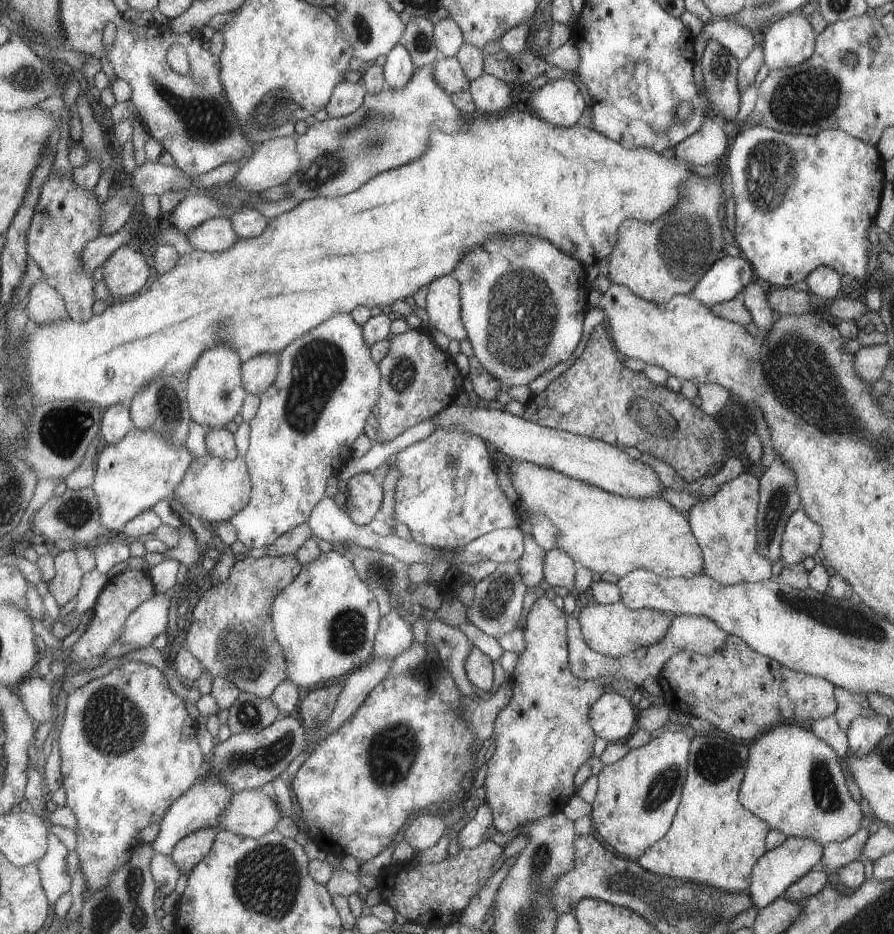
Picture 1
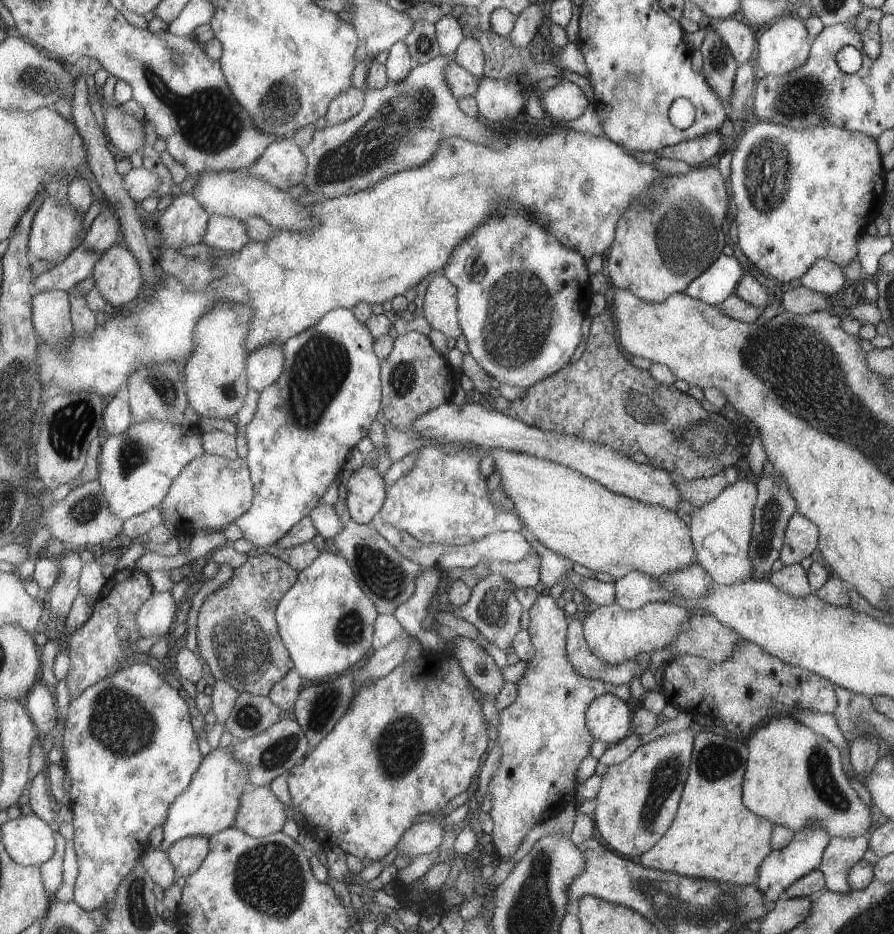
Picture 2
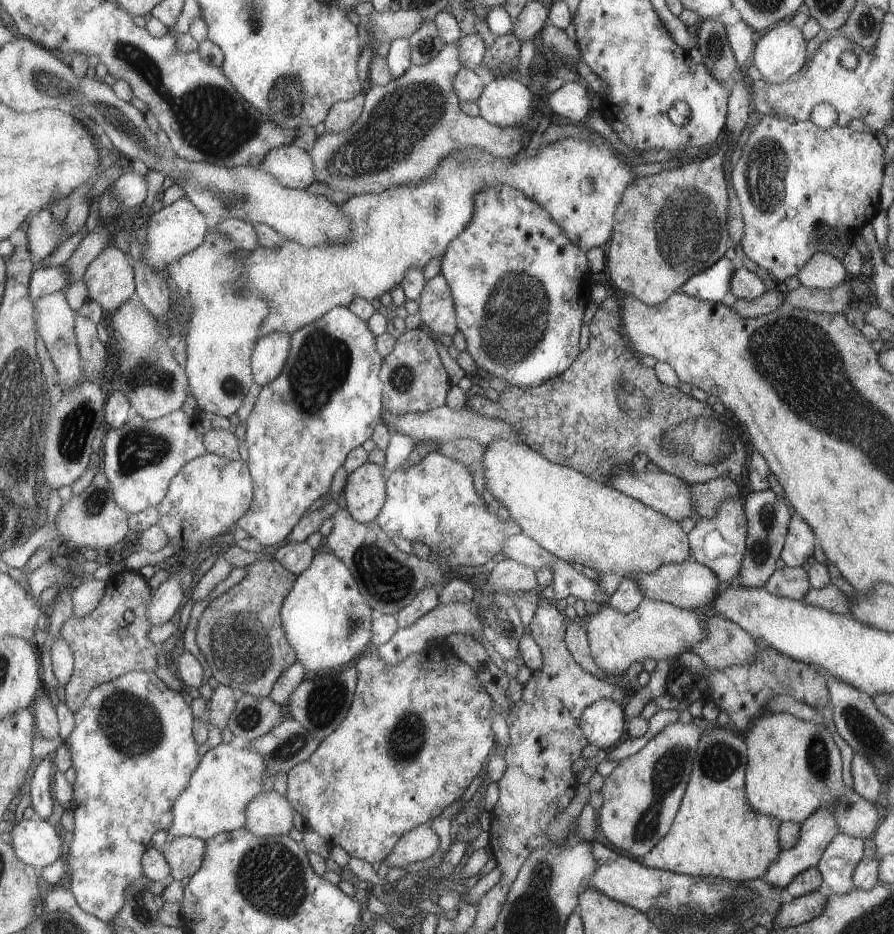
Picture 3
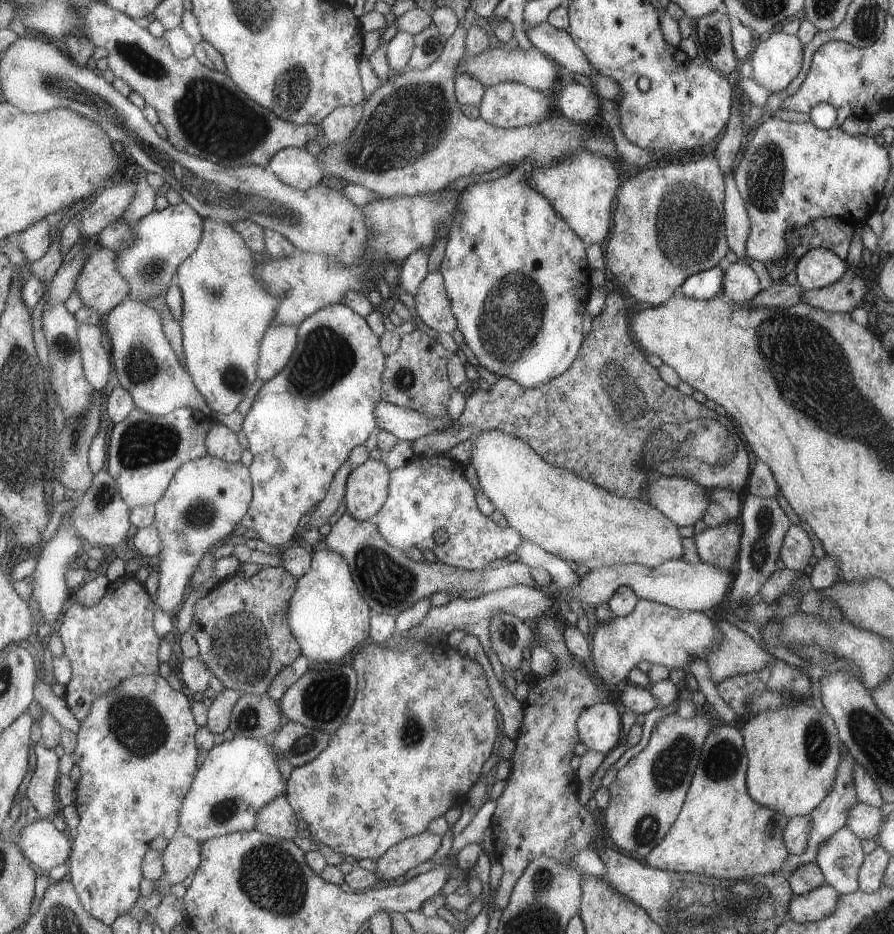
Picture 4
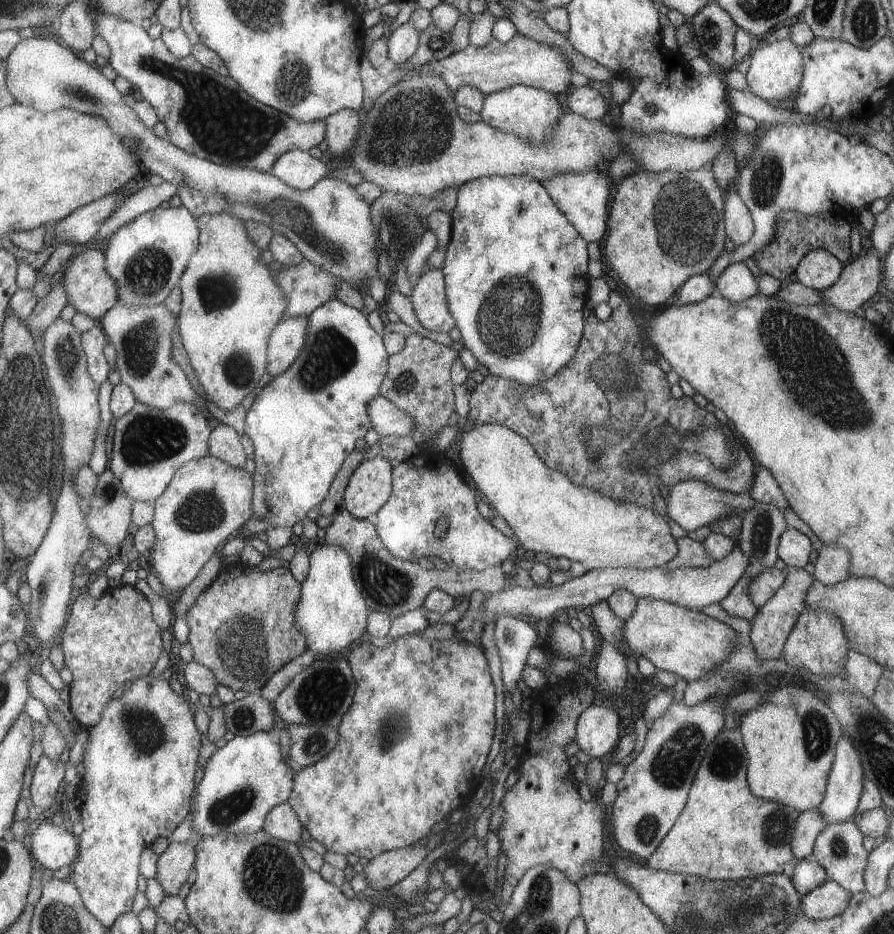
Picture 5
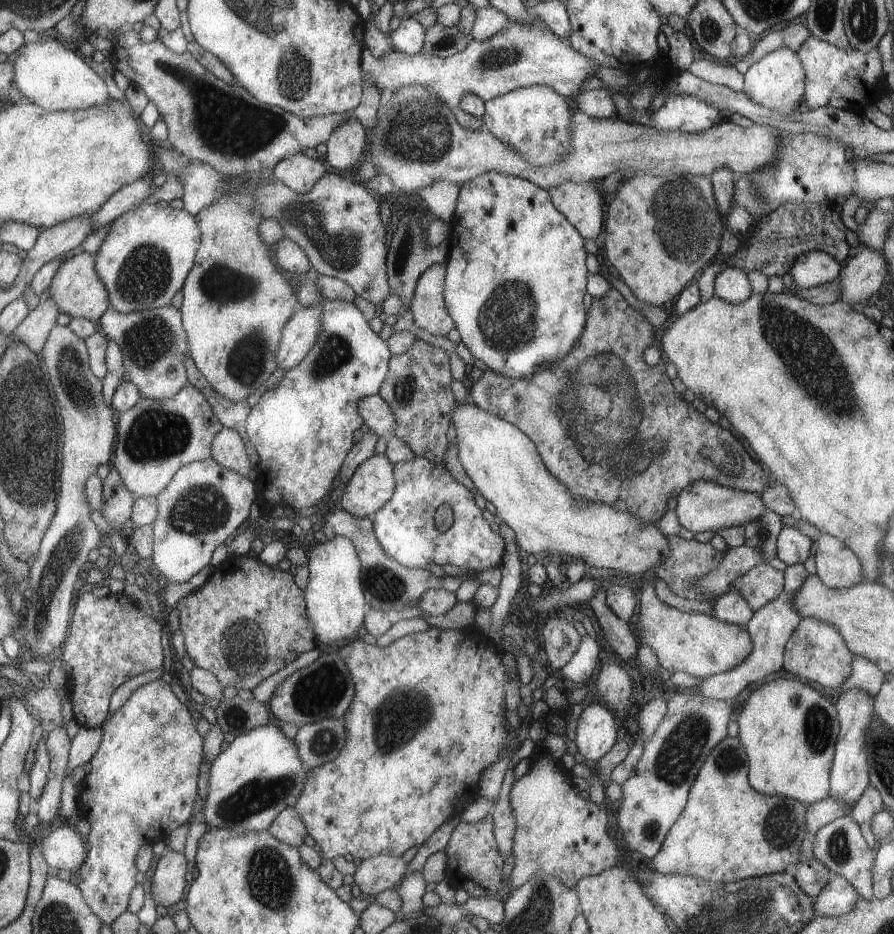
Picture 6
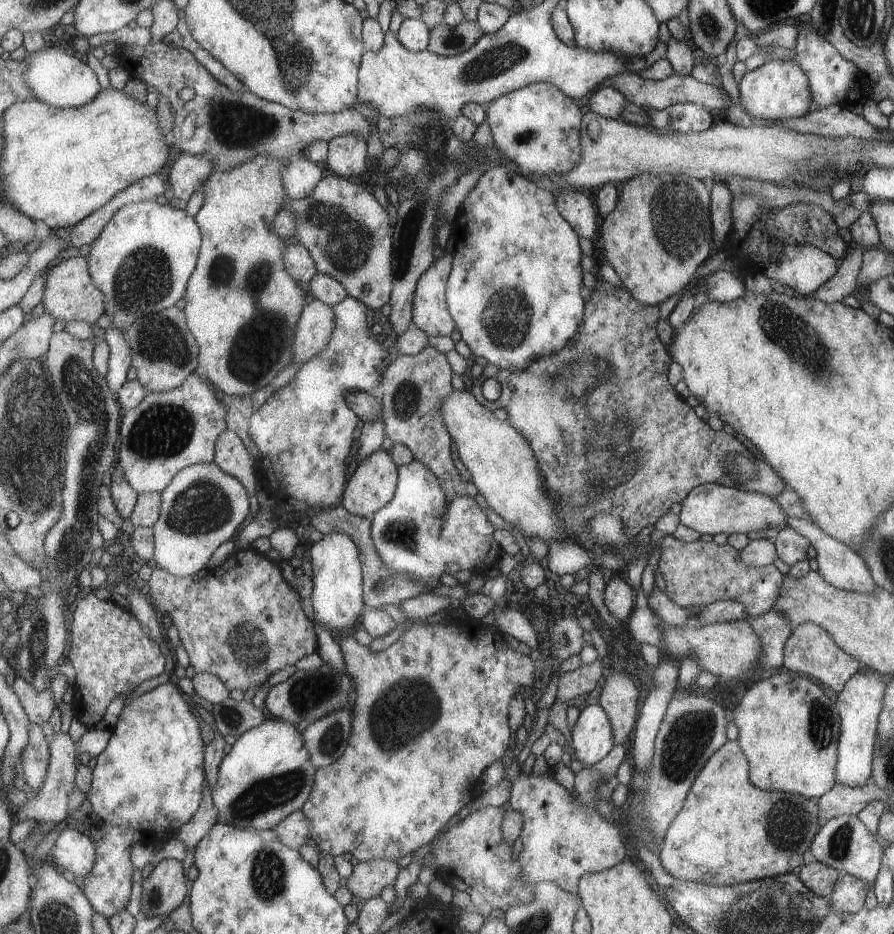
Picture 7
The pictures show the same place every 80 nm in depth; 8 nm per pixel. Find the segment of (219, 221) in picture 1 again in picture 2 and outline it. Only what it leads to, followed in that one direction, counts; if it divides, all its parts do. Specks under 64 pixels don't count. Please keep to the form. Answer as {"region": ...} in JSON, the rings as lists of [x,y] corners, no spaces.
{"region":[[[210,216],[202,242],[217,250],[238,251],[249,242],[245,225],[235,217]]]}

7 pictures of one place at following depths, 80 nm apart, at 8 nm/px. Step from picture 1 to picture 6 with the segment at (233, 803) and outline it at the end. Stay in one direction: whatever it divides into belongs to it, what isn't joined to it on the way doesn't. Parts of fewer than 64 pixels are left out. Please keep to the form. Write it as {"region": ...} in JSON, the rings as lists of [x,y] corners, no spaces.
{"region":[[[287,806],[279,812],[278,817],[271,822],[267,831],[274,836],[278,842],[283,842],[288,846],[297,847],[303,843],[306,826],[302,822],[301,816],[293,807]]]}

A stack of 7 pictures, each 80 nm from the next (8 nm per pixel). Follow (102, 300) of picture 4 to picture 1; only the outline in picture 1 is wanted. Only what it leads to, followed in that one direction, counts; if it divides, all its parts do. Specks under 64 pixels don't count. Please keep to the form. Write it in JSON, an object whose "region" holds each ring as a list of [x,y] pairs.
{"region":[[[130,243],[127,247],[121,245],[115,249],[105,261],[102,271],[113,298],[119,300],[135,297],[143,290],[143,284],[149,276],[149,267],[136,243]]]}

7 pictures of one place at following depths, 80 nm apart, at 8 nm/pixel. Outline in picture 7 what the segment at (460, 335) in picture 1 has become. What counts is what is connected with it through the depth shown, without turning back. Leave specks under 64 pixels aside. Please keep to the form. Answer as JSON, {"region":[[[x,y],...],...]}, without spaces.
{"region":[[[450,249],[440,254],[419,276],[413,292],[411,324],[426,336],[447,337],[455,328],[445,298],[451,260]]]}

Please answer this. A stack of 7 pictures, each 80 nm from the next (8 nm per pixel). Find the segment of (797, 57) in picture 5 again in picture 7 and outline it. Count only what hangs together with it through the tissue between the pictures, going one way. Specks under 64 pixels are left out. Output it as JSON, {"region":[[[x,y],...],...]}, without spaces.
{"region":[[[771,59],[746,72],[738,84],[740,105],[754,123],[773,124],[783,118],[803,117],[813,106],[809,80],[793,60]]]}

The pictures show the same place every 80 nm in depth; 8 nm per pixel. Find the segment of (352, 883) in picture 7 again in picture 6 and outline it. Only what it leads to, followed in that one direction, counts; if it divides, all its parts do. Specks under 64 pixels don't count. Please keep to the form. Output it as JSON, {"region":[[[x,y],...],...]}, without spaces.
{"region":[[[377,855],[363,860],[353,876],[353,885],[361,891],[361,897],[373,897],[385,889],[390,889],[399,884],[399,880],[403,878],[403,874],[407,872],[407,864],[402,856]]]}

